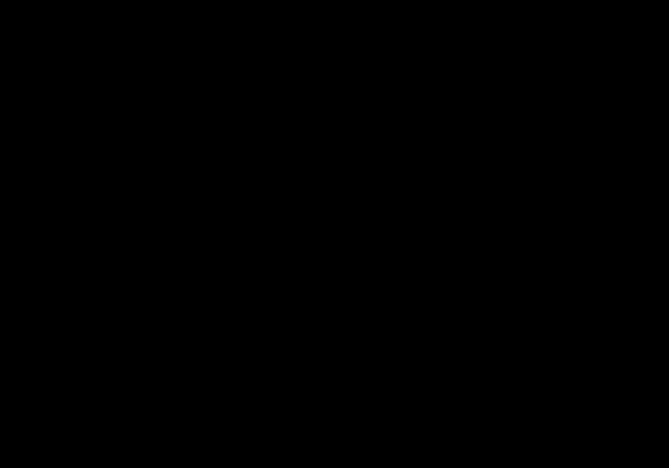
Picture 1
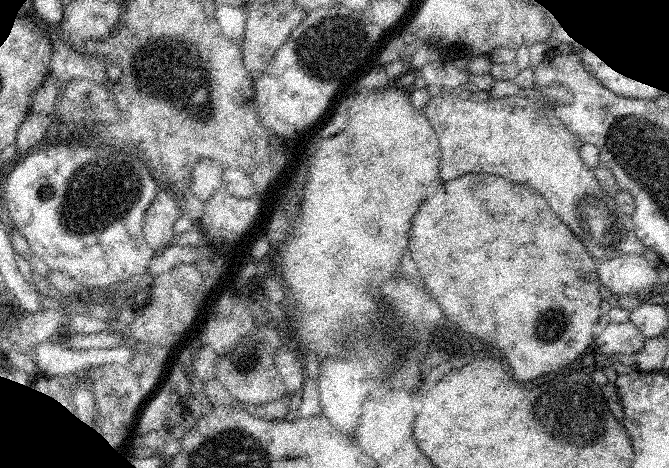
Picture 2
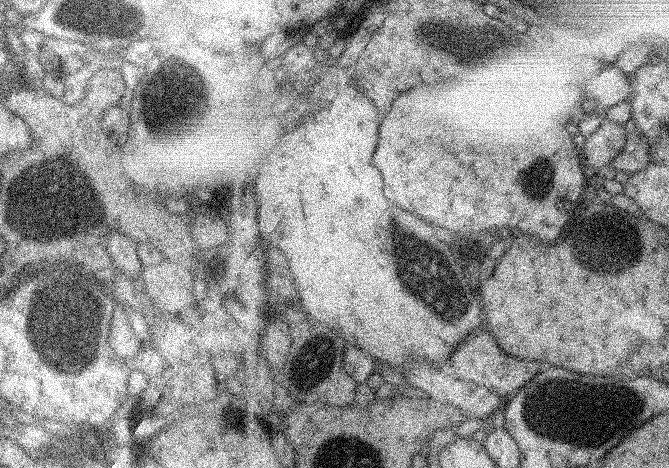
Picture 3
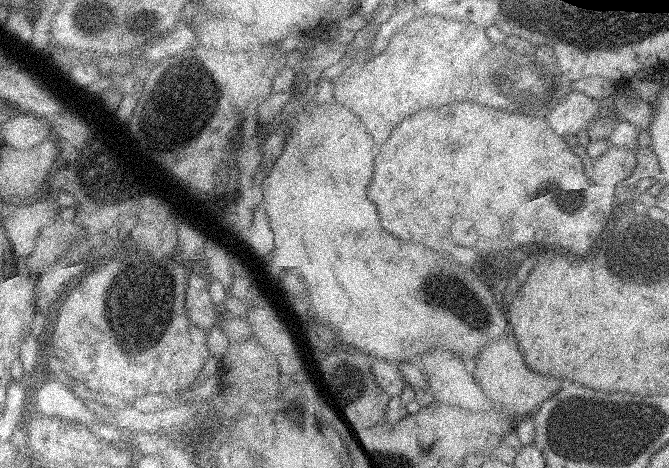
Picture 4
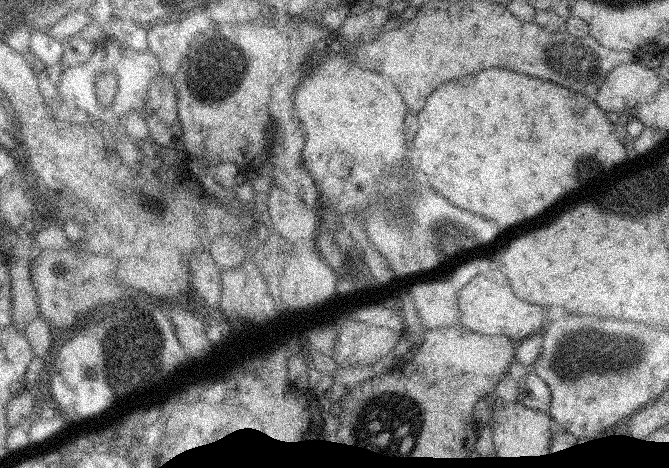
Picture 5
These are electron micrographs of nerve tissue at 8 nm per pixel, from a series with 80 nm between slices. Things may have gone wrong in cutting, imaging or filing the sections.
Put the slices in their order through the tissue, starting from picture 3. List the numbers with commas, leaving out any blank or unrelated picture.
3, 4, 2, 5

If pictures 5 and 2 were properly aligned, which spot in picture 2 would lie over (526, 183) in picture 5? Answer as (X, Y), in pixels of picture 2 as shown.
(493, 299)

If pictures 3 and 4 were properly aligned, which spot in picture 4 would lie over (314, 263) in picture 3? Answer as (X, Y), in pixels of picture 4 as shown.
(331, 290)

